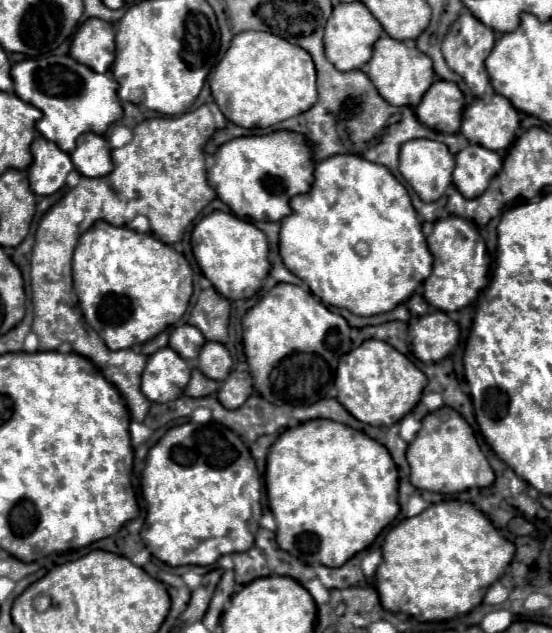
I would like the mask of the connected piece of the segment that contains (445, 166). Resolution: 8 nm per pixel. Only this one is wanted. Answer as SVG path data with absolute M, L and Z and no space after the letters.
M410 140L400 148L400 174L424 200L438 200L452 182L454 154L434 140Z

